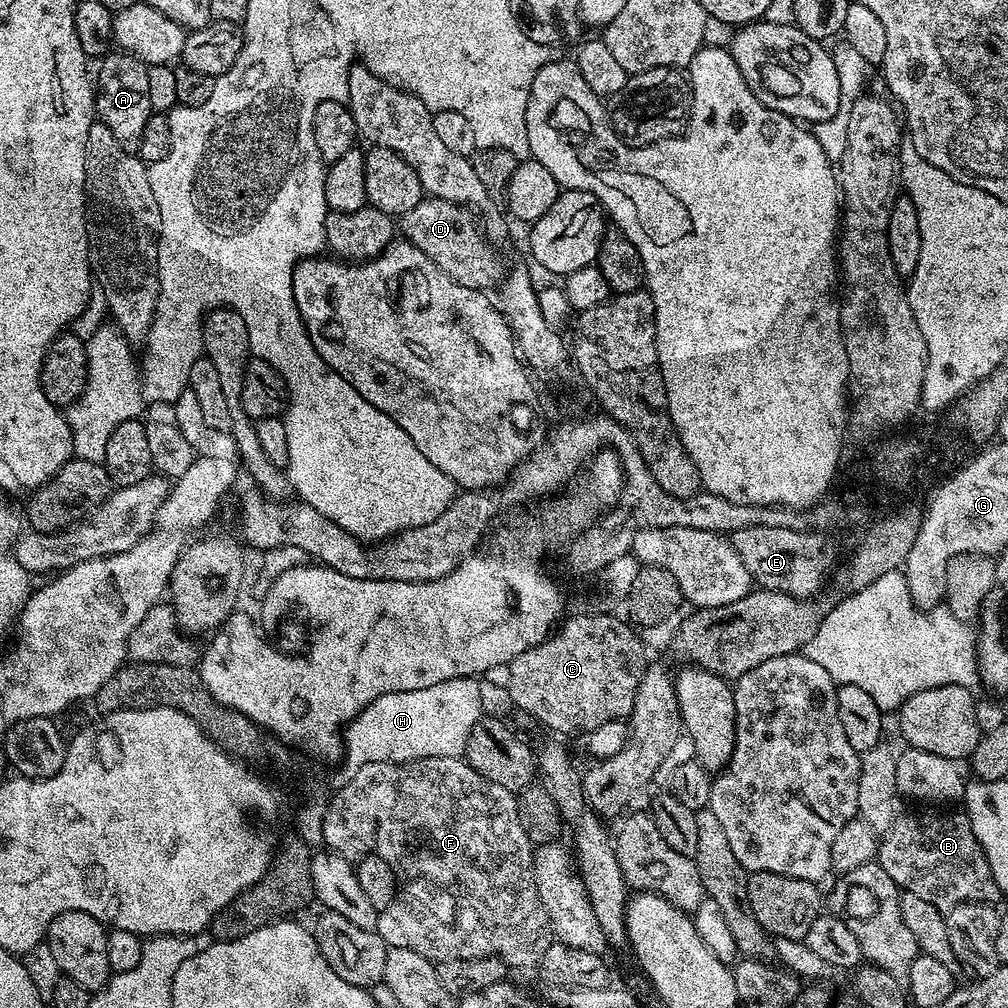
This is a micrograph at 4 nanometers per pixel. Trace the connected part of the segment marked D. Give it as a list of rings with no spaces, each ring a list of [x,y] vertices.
[[[435,198],[420,200],[414,210],[406,210],[406,214],[399,217],[398,232],[403,239],[418,246],[438,270],[462,286],[492,290],[506,275],[503,258],[492,249],[495,248],[493,241],[488,239],[481,221],[465,205]]]

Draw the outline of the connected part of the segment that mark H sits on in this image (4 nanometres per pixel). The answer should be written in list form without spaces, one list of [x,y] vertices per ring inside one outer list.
[[[459,676],[438,682],[438,686],[426,686],[426,690],[382,694],[343,729],[342,764],[355,770],[370,762],[408,764],[426,758],[463,757],[470,730],[486,712],[480,683],[479,679]]]

